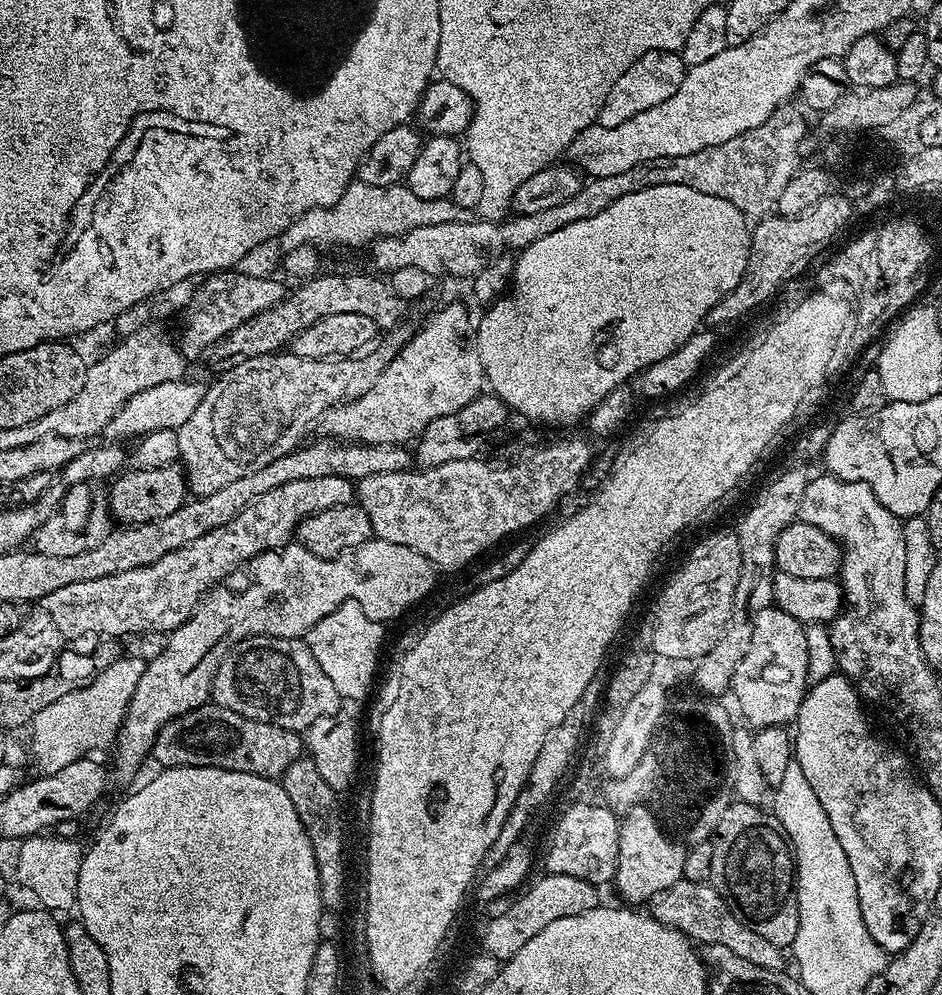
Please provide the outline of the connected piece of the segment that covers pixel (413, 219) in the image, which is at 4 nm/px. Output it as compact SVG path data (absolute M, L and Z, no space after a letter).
M354 180L348 184L338 202L330 207L309 208L292 220L290 226L281 233L280 242L286 252L320 246L367 247L382 237L400 236L420 226L463 223L467 216L467 211L449 197L428 200L418 198L407 185L401 183L382 187L368 186Z

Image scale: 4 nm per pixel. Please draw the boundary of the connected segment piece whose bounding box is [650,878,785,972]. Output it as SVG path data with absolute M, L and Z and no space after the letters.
M681 878L674 886L665 892L660 892L650 901L650 915L659 924L678 930L683 936L697 945L721 944L726 946L738 958L746 958L746 962L754 962L754 966L762 966L771 972L779 972L785 967L785 953L774 942L766 942L762 934L754 934L726 906L724 899L716 893L711 883L705 881L690 881Z

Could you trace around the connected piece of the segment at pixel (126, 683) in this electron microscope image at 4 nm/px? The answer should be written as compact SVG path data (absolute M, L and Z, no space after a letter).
M139 654L124 656L109 668L101 667L83 686L78 686L70 694L62 694L58 702L46 706L46 710L30 721L31 727L36 727L32 732L33 754L40 760L52 760L51 767L57 769L95 753L92 752L95 748L104 748L107 744L109 747L120 730L145 663L145 657Z

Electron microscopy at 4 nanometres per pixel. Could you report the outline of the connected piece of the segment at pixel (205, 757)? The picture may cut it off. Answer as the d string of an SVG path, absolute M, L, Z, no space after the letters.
M209 702L195 708L190 714L171 720L160 733L154 745L154 760L164 768L221 768L231 772L253 772L255 776L277 779L287 772L290 765L301 759L304 752L303 737L286 727L274 726L272 723L257 724L242 714L224 707L219 702Z

